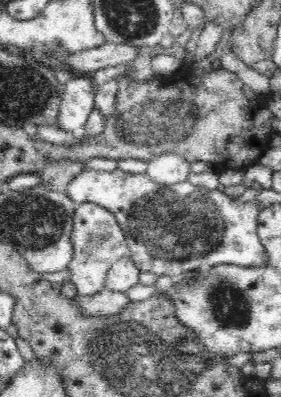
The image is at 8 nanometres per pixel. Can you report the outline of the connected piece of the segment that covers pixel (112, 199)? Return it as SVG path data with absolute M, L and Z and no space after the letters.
M119 168L111 172L94 169L81 171L69 182L68 197L77 205L93 202L112 212L124 230L131 261L142 271L153 270L157 276L164 274L179 282L187 271L213 265L257 267L265 264L265 247L257 237L260 210L263 208L257 205L256 200L235 202L218 189L195 186L187 180L172 185L161 184L151 180L146 172L131 174Z

